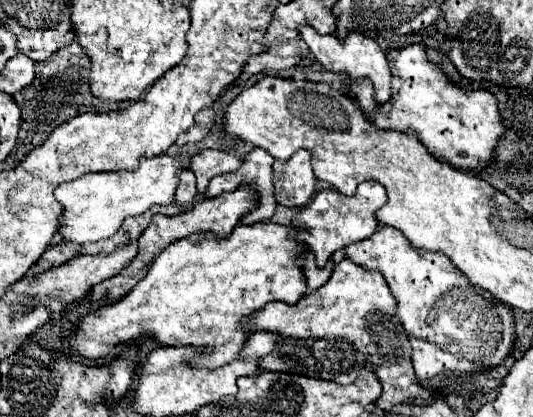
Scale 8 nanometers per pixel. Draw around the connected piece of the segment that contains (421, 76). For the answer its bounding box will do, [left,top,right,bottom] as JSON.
[350,44,506,168]

